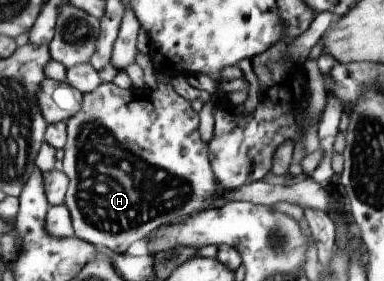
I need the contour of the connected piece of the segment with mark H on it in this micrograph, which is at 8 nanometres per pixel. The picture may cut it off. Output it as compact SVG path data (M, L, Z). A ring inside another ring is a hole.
M166 79L163 81L157 80L156 88L154 88L154 90L150 90L150 88L146 86L121 90L118 88L118 86L114 86L114 84L111 82L102 82L93 92L84 94L80 109L65 123L67 138L64 147L62 148L64 158L62 158L61 163L59 163L60 171L68 180L63 204L69 211L73 237L87 241L91 246L94 246L94 249L96 250L108 250L110 253L118 255L123 254L127 250L128 246L130 246L130 244L133 242L142 242L143 238L148 237L160 226L176 223L177 220L184 219L189 215L201 211L202 208L212 207L212 204L218 207L227 201L247 201L254 205L271 206L277 202L288 202L301 208L307 207L308 209L317 209L328 214L330 214L330 212L334 214L336 209L340 209L335 203L331 203L332 198L330 198L331 190L329 184L323 185L314 183L309 176L305 177L302 182L298 182L298 184L284 186L272 186L270 184L266 184L266 182L261 179L260 181L253 181L248 185L243 185L238 189L224 193L219 184L215 184L213 175L211 174L210 164L208 163L207 144L200 140L200 136L197 132L198 120L198 114L192 110L190 102L182 99L178 94L176 94L176 92L172 89L170 80L167 81Z

